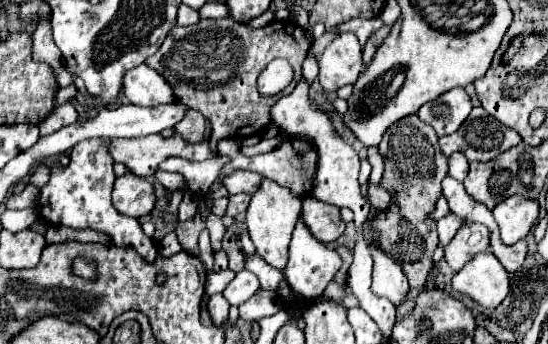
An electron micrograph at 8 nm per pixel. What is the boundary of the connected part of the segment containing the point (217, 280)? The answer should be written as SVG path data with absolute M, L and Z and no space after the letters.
M225 269L225 271L215 273L215 275L207 275L209 285L205 287L205 297L211 297L213 293L221 293L233 277L235 277L235 273L231 269Z

